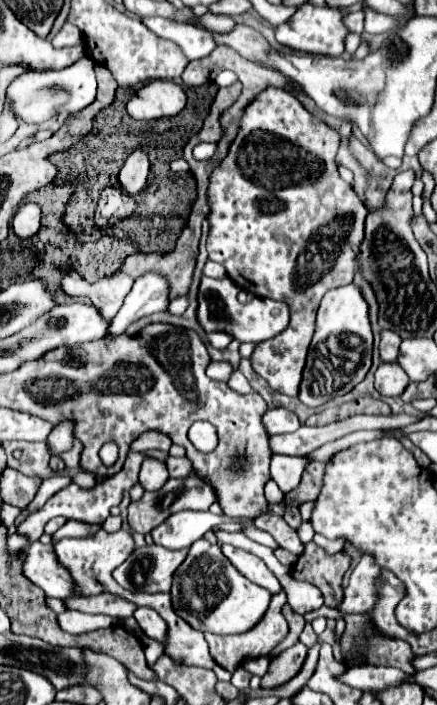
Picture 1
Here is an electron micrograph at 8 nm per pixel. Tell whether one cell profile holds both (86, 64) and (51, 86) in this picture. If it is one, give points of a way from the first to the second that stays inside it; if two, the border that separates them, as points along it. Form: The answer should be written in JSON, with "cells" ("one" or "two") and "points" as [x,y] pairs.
{"cells":"one","points":[[65,78]]}

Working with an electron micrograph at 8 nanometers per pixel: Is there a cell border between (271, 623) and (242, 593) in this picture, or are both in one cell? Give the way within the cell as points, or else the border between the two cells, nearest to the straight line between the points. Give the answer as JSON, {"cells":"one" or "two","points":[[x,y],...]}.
{"cells":"two","points":[[204,632],[216,633],[219,635],[234,635],[249,631],[249,629],[252,629],[263,618],[263,615],[267,612],[272,594]]}

